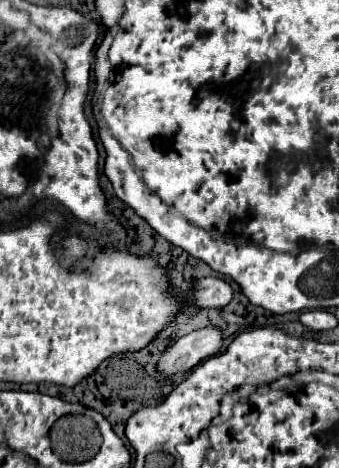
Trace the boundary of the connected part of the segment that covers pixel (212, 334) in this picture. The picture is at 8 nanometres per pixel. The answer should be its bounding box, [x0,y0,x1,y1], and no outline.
[156,328,222,376]

